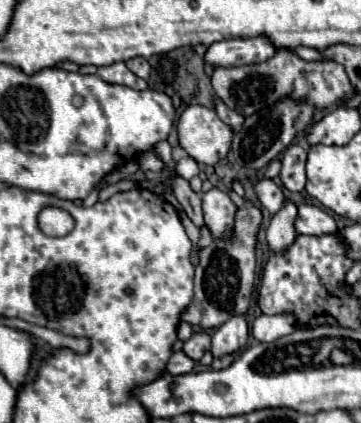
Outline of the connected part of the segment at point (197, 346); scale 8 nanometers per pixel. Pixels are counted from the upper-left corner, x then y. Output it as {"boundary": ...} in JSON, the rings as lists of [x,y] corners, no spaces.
{"boundary":[[[196,331],[186,343],[184,343],[184,353],[194,359],[200,361],[200,357],[210,349],[210,335],[206,331]]]}

